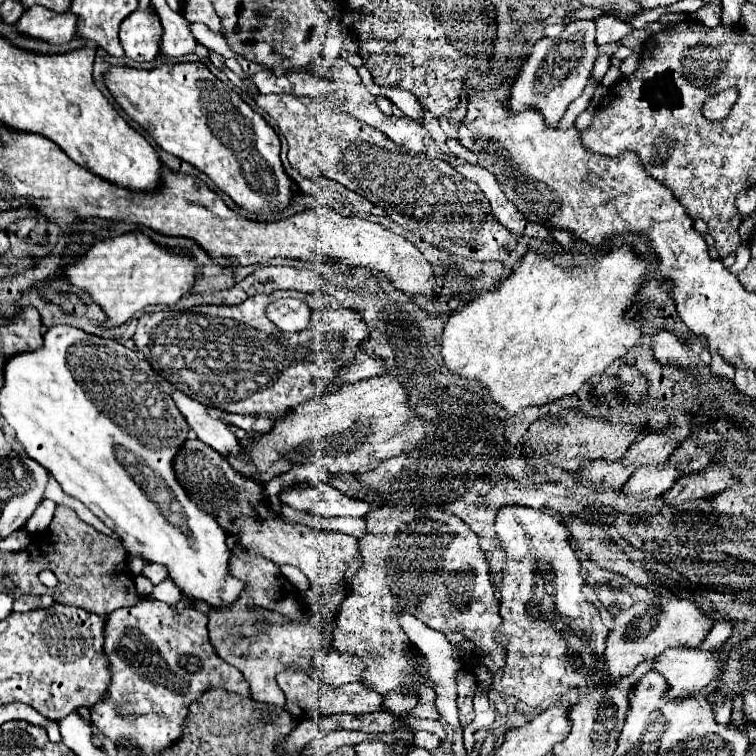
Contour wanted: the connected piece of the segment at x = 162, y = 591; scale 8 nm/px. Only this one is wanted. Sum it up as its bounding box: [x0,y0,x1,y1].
[151,577,182,605]

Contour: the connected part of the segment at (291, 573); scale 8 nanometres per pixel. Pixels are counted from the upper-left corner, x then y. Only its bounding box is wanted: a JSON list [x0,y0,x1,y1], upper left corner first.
[278,565,309,591]

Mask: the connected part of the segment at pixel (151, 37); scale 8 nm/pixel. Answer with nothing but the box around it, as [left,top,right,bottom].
[119,5,163,61]

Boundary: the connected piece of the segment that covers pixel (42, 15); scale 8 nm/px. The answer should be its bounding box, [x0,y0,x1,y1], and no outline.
[17,5,79,43]

